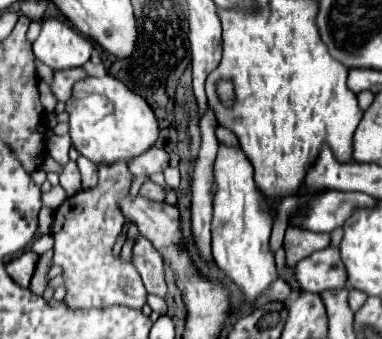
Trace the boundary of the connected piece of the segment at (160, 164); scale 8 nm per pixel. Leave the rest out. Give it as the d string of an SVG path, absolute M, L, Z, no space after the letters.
M150 148L148 152L144 152L142 156L138 158L132 158L128 162L128 168L134 176L152 176L156 172L162 172L168 168L168 162L170 162L170 156L168 152L164 152L162 148Z

